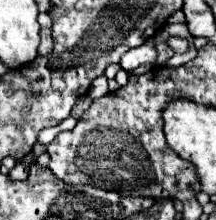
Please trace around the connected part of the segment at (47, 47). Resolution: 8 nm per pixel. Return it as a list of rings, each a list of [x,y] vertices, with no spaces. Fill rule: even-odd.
[[[50,28],[40,30],[40,46],[38,46],[38,56],[46,56],[52,50],[52,34]]]

